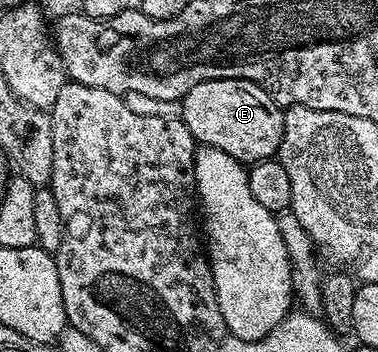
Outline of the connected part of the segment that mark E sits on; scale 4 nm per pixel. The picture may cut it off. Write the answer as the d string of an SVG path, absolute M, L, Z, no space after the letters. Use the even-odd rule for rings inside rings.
M213 79L197 83L183 96L181 119L199 145L217 147L244 163L270 161L279 152L283 138L284 110L257 83L245 79Z

